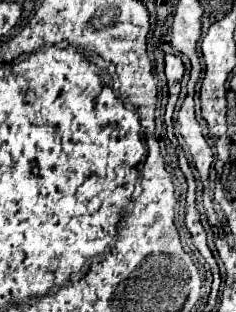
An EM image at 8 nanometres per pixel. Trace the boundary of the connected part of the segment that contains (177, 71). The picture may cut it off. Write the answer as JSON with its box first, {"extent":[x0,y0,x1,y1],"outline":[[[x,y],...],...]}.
{"extent":[166,54,184,84],"outline":[[[166,54],[166,78],[168,78],[168,84],[176,84],[182,80],[184,76],[184,64],[178,56],[172,56],[172,54]]]}

